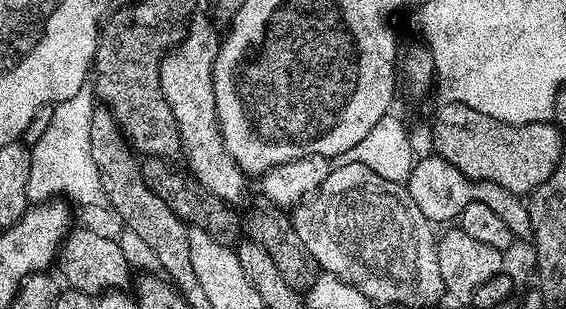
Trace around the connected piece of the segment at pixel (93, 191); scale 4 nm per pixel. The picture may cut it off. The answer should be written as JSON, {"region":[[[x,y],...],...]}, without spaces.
{"region":[[[85,84],[68,100],[57,102],[53,107],[52,118],[46,131],[29,149],[27,199],[37,204],[55,198],[65,198],[76,207],[77,217],[78,214],[81,217],[79,223],[101,234],[105,231],[106,220],[113,221],[116,215],[109,206],[110,201],[100,184],[99,168],[92,157],[90,118],[96,109],[93,87]]]}

